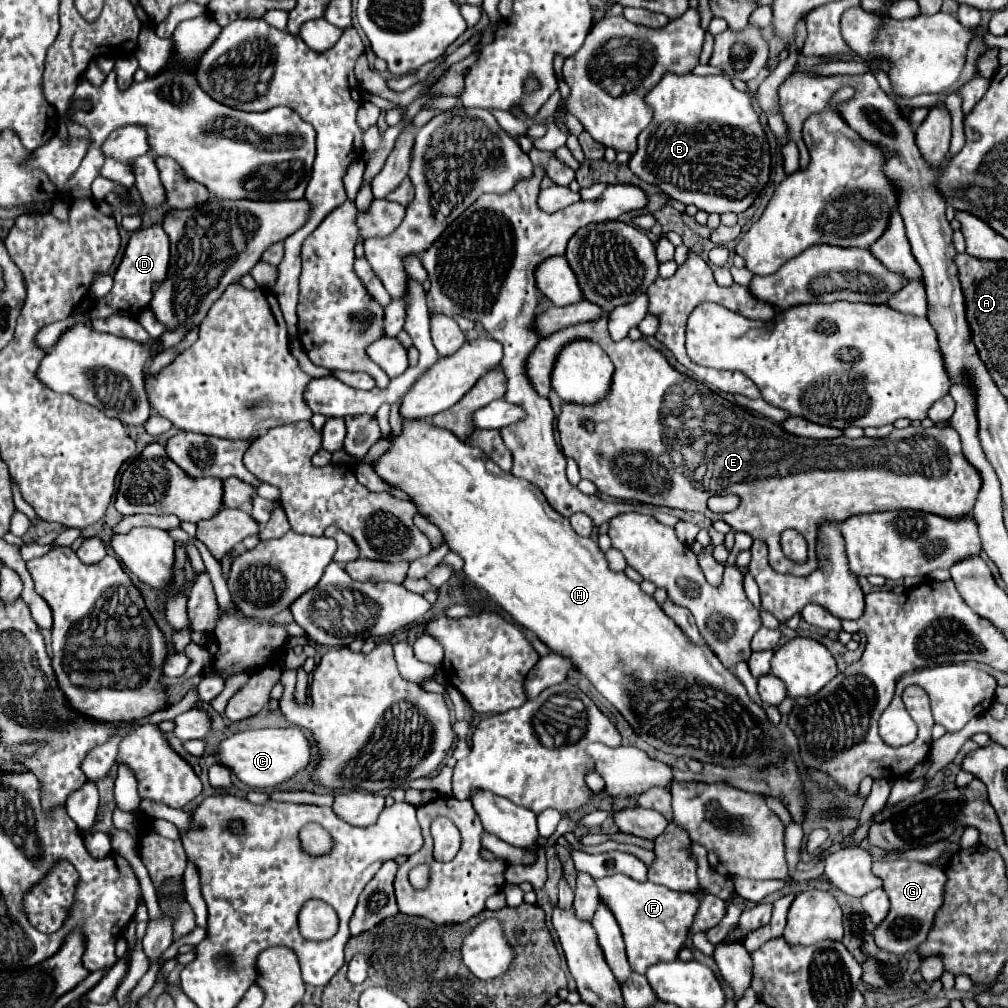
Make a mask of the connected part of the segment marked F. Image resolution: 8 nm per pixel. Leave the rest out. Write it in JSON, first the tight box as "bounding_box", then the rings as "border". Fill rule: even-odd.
{"bounding_box":[595,874,699,974],"border":[[[613,874],[595,880],[595,886],[599,890],[599,902],[605,902],[605,906],[613,910],[613,916],[621,926],[629,964],[635,972],[645,974],[645,970],[653,964],[677,958],[699,906],[693,894],[671,892],[665,886],[651,882],[637,882],[625,874]]]}

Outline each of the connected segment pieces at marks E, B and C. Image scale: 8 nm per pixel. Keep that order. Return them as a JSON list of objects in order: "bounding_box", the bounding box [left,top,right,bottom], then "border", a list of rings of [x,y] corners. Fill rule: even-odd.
[{"bounding_box":[525,312,981,576],"border":[[[609,312],[601,314],[601,318],[595,322],[579,322],[577,326],[543,338],[543,342],[537,342],[533,348],[533,354],[529,354],[529,366],[525,366],[525,374],[529,374],[529,382],[533,382],[537,394],[547,396],[551,392],[551,368],[561,348],[571,340],[595,340],[615,364],[613,390],[609,390],[609,398],[605,398],[605,402],[597,402],[597,406],[577,406],[573,402],[565,402],[561,406],[557,426],[565,456],[573,458],[579,466],[581,478],[595,482],[603,494],[627,502],[695,510],[711,520],[723,520],[735,532],[745,532],[753,540],[765,540],[771,550],[771,568],[793,576],[807,576],[817,570],[819,562],[815,544],[817,532],[825,522],[841,524],[845,518],[857,514],[889,510],[923,510],[947,518],[961,518],[973,510],[981,480],[977,478],[977,470],[965,462],[959,434],[953,428],[895,428],[887,440],[865,436],[855,440],[799,438],[787,434],[779,424],[749,414],[745,408],[731,404],[717,392],[709,390],[705,384],[677,372],[649,342],[631,338],[615,342],[609,336],[607,324]],[[715,494],[739,494],[741,504],[735,512],[715,514],[707,508],[707,498]],[[785,528],[795,528],[807,538],[809,564],[791,564],[791,560],[785,558],[779,546],[779,536]]]},{"bounding_box":[629,74,771,212],"border":[[[663,74],[661,82],[645,96],[653,110],[653,122],[637,136],[637,152],[629,160],[629,168],[647,184],[659,186],[671,198],[683,204],[695,204],[705,212],[743,212],[747,210],[761,188],[767,184],[771,154],[765,132],[751,106],[751,98],[739,92],[725,76],[695,76]]]},{"bounding_box":[217,728,313,790],"border":[[[267,728],[267,730],[247,730],[239,732],[227,740],[221,742],[217,760],[225,766],[229,766],[239,780],[243,780],[247,786],[255,790],[273,788],[277,784],[283,784],[285,780],[293,778],[301,770],[307,768],[313,760],[311,744],[307,742],[307,736],[301,732],[301,728]]]}]

